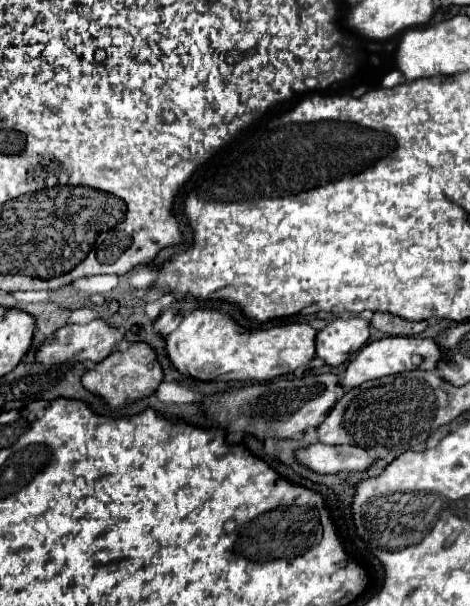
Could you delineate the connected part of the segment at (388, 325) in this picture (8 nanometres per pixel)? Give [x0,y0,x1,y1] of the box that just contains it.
[371,313,427,335]

